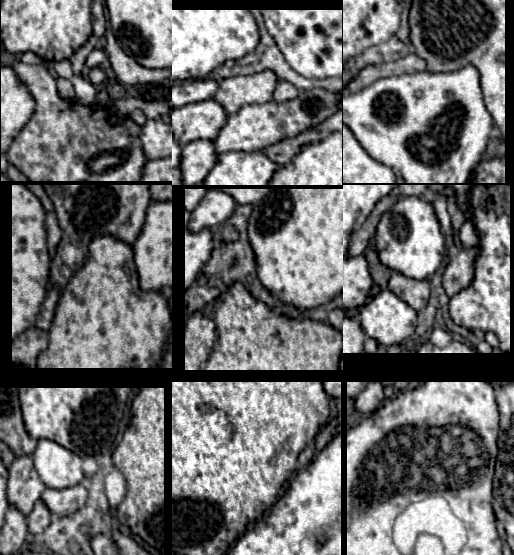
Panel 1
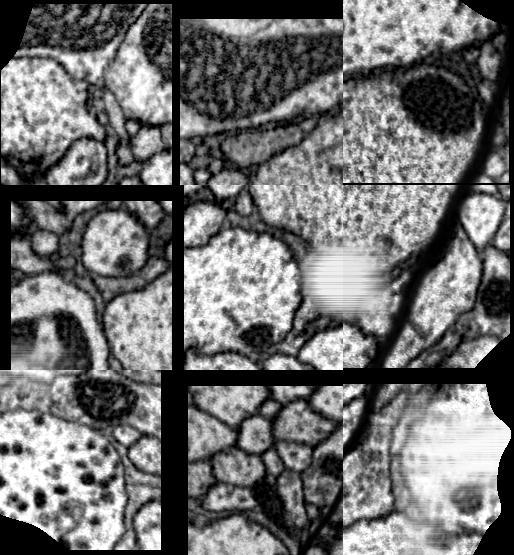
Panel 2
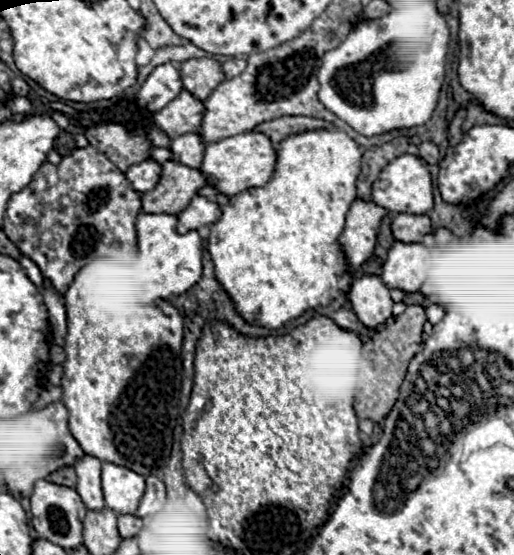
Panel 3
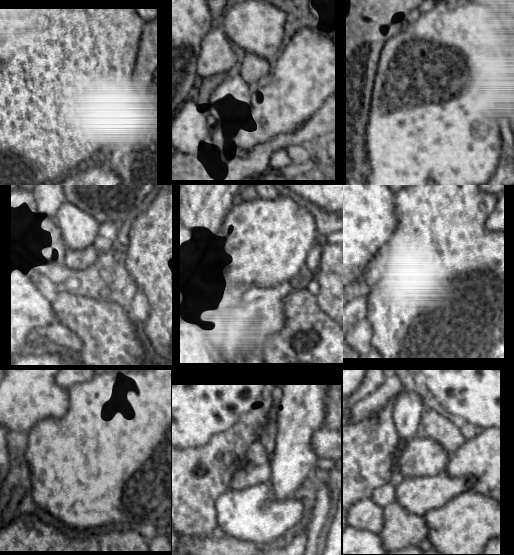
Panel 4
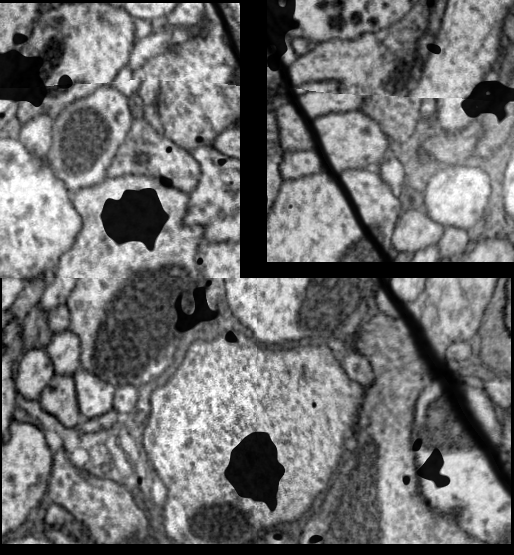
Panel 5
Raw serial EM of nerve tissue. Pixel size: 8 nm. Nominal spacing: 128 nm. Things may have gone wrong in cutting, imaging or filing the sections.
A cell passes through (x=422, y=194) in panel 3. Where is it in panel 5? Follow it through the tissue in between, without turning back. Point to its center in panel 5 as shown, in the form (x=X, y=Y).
(x=458, y=195)

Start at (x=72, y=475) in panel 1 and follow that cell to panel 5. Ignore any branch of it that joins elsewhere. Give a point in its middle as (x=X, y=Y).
(x=96, y=396)

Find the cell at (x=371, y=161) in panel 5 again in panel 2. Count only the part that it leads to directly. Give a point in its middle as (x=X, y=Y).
(x=230, y=395)

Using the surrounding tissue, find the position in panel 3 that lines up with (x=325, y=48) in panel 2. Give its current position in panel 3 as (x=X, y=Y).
(x=401, y=489)

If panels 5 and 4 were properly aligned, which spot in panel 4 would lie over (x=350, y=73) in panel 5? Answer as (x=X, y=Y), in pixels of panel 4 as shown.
(x=190, y=471)

